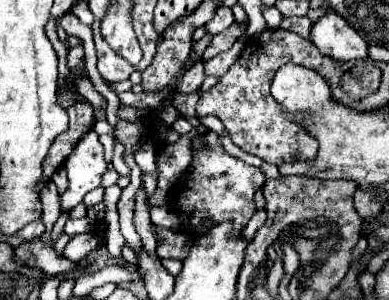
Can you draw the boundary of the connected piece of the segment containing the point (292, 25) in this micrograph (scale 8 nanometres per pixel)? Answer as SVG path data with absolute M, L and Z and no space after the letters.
M302 16L302 18L282 18L280 28L282 28L282 30L296 32L296 34L308 38L308 32L310 32L310 28L312 28L312 22L310 22L306 16Z

